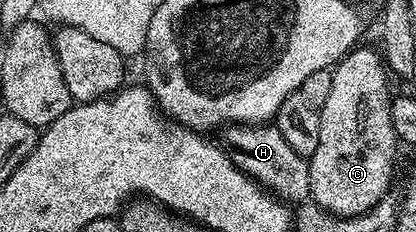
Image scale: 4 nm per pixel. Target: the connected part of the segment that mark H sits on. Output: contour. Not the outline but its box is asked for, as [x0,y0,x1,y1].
[220,123,310,203]

